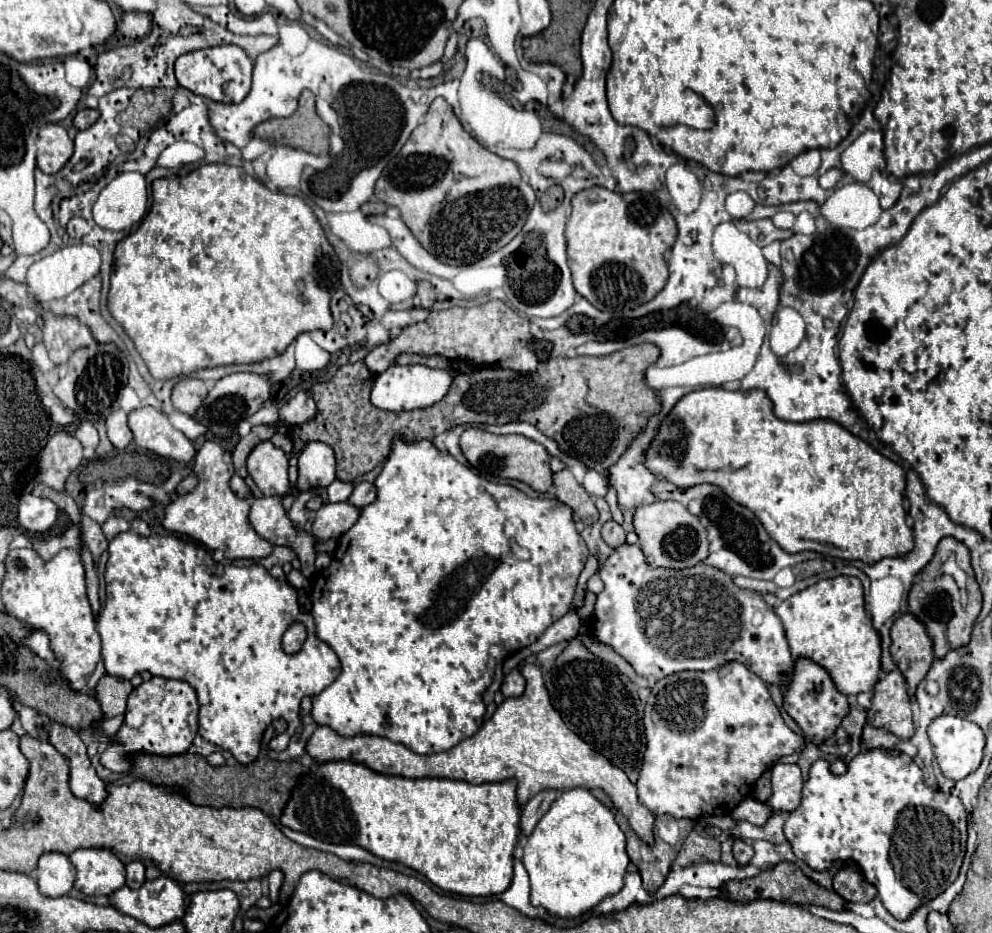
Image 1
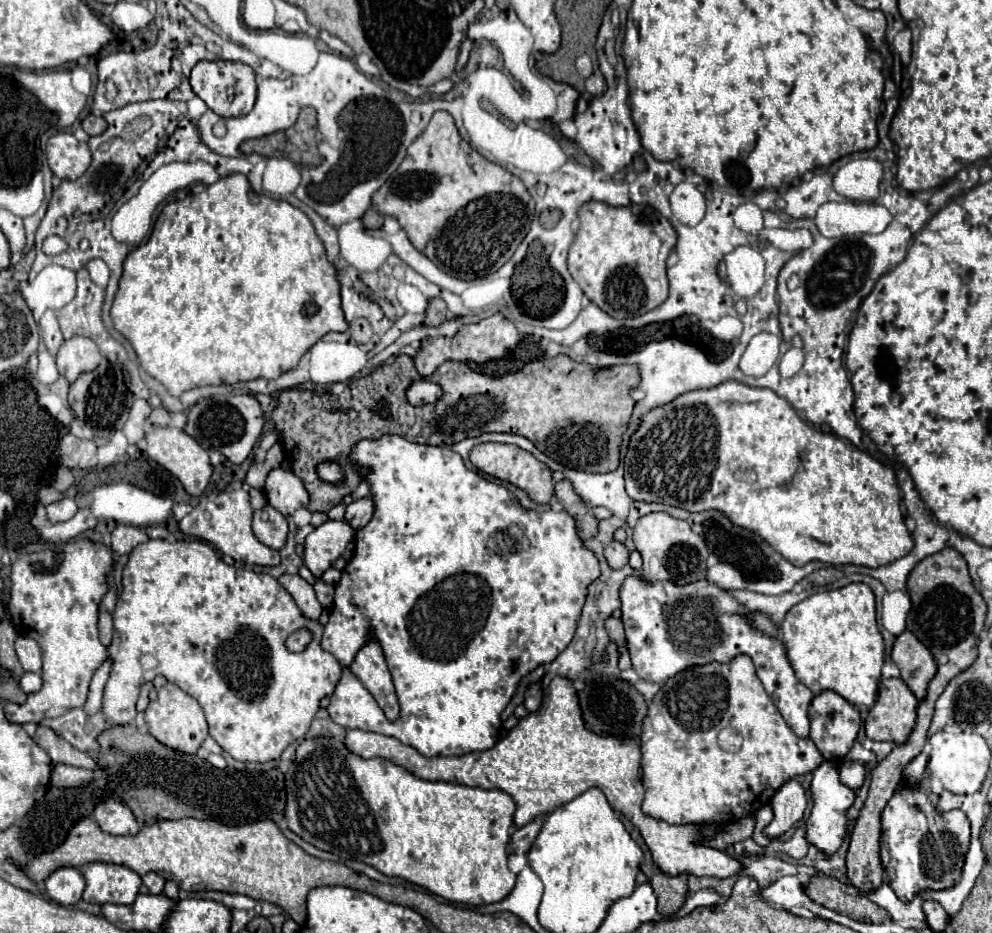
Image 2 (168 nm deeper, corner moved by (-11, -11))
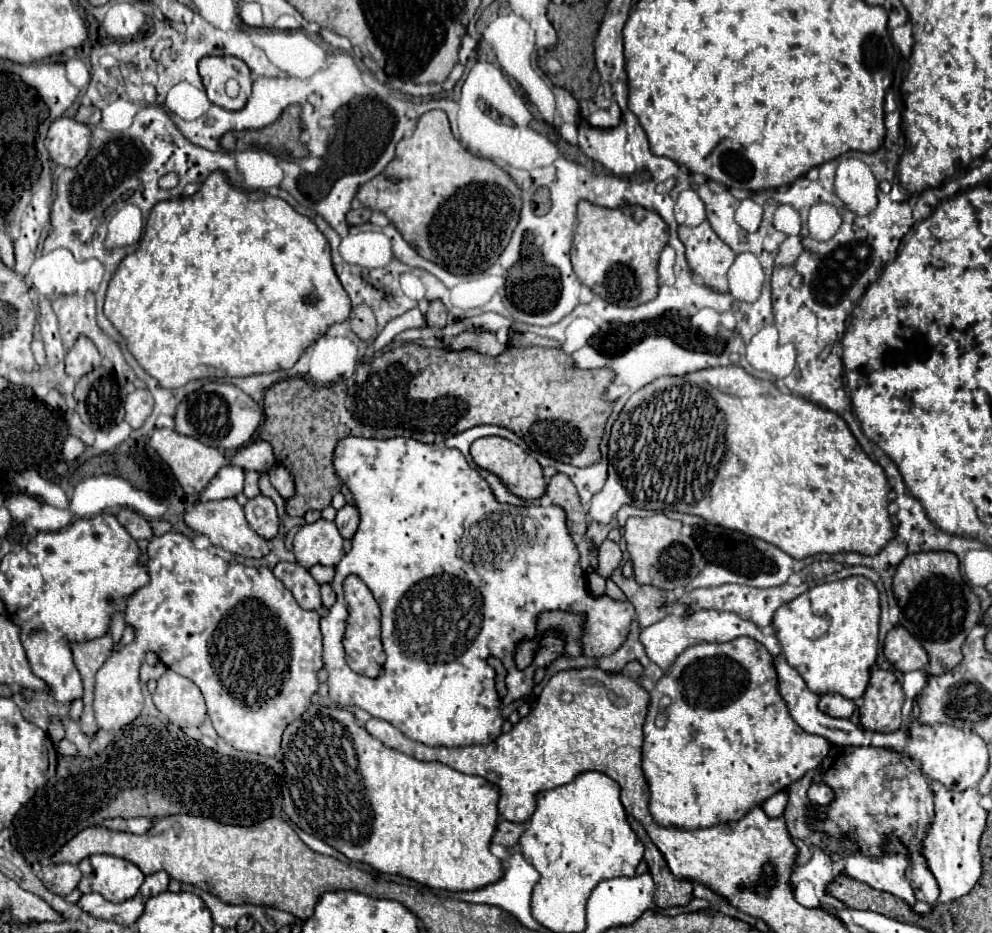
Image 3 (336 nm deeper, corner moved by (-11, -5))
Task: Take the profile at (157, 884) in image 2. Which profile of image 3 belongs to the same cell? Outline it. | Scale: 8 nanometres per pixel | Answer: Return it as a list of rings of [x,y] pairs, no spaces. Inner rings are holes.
[[[158,871],[158,873],[146,877],[146,881],[140,887],[140,893],[146,899],[154,897],[154,895],[160,895],[160,893],[164,893],[168,889],[168,883],[170,883],[170,877],[164,871]]]

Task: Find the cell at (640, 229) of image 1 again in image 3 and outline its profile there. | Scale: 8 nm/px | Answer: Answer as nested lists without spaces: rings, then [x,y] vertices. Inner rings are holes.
[[[578,203],[578,227],[572,243],[572,267],[578,279],[608,303],[636,307],[658,295],[658,259],[668,243],[668,225],[650,209],[626,205],[618,209]]]

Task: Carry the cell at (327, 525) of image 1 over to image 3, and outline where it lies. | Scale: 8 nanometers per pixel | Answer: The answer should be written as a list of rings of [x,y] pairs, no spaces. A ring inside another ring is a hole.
[[[318,519],[316,523],[304,525],[294,537],[294,555],[296,561],[310,569],[312,565],[330,565],[334,567],[342,557],[342,535],[336,529],[334,521]]]

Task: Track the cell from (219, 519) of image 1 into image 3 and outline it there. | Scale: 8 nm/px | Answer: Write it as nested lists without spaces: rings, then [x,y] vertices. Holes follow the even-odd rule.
[[[224,499],[224,501],[208,501],[208,503],[198,503],[192,511],[186,513],[186,525],[194,529],[196,533],[206,535],[212,545],[222,547],[224,551],[230,551],[234,555],[242,557],[264,557],[268,553],[268,541],[256,535],[246,519],[244,519],[244,509],[238,505],[236,499]]]

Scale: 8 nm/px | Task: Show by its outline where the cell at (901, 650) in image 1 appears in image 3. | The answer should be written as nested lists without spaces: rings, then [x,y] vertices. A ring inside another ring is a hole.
[[[896,625],[888,633],[884,641],[884,655],[894,665],[894,669],[902,673],[924,669],[928,665],[928,655],[924,647],[900,625]]]

